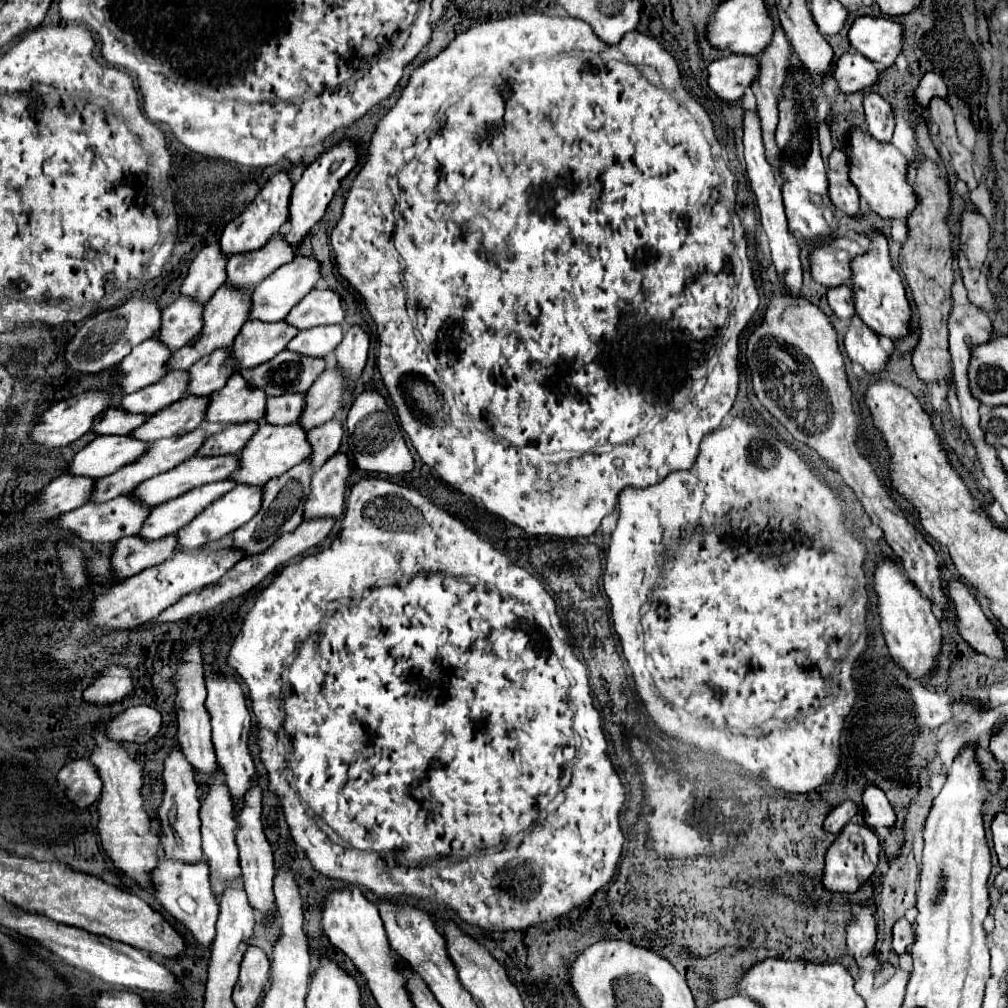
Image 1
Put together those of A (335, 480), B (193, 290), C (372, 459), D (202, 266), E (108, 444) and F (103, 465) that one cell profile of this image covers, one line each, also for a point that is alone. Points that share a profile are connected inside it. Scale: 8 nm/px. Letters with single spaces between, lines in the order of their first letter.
A
B D
C
E F

